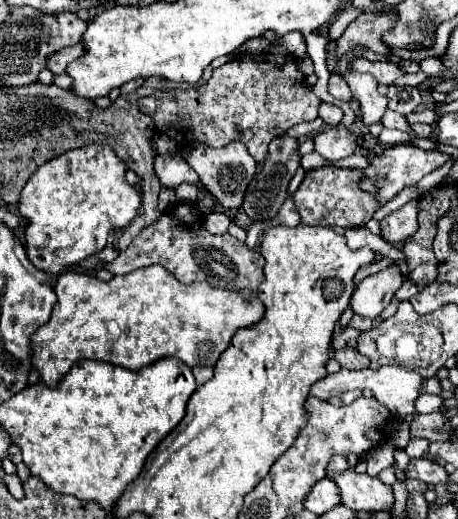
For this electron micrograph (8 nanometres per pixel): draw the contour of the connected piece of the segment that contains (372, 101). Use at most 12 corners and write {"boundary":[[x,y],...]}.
{"boundary":[[348,71],[348,87],[360,103],[364,125],[382,121],[388,99],[372,75]]}

